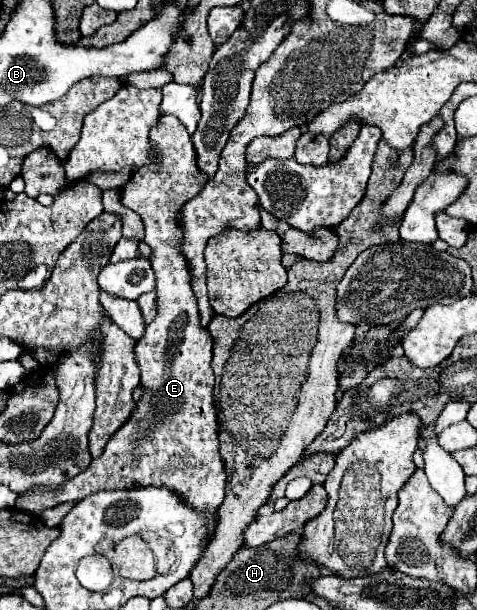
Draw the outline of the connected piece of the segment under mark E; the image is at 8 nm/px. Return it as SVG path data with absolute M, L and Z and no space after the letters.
M162 114L154 128L150 130L150 150L158 156L158 164L142 166L132 174L132 178L120 190L122 206L134 210L146 228L144 242L152 248L152 268L156 274L156 292L158 292L158 314L154 322L146 326L146 334L134 346L136 364L142 372L142 386L146 386L146 398L136 404L136 412L132 414L130 422L118 430L110 442L106 444L100 458L92 460L82 474L66 480L60 486L34 486L32 490L20 494L16 498L16 508L28 514L38 516L42 510L52 508L56 504L68 500L82 500L96 490L122 490L134 486L166 486L182 494L200 514L208 516L224 502L224 486L226 486L226 472L224 462L220 458L220 444L218 444L218 416L214 408L214 372L210 368L212 362L212 336L208 330L202 330L198 322L198 306L194 302L194 292L190 290L190 272L182 254L178 254L178 242L182 232L178 230L178 210L196 194L200 194L202 186L206 186L208 178L196 166L196 152L186 132L186 126L172 116Z

